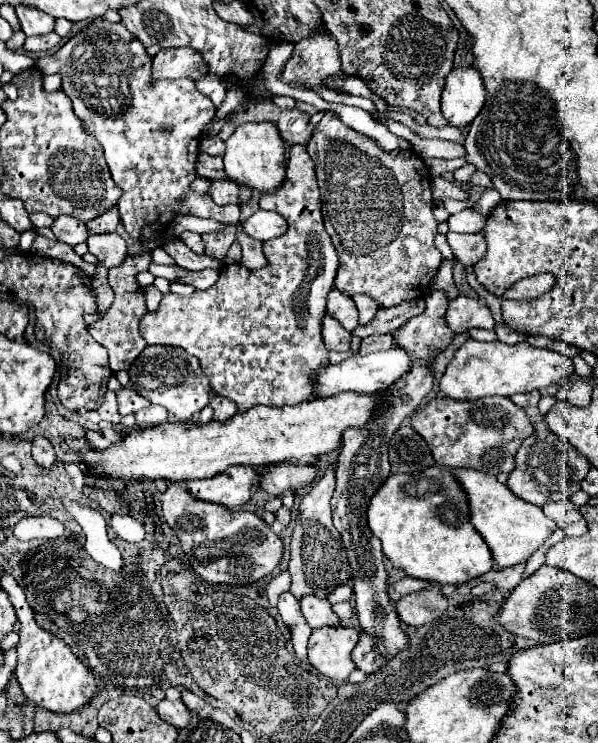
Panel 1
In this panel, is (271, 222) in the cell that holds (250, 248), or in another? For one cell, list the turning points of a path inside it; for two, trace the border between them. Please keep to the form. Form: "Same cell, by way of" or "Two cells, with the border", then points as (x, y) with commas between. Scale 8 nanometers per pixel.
Two cells, with the border (242, 224), (242, 230), (245, 231), (245, 235), (251, 236), (251, 239), (261, 240), (263, 242)

